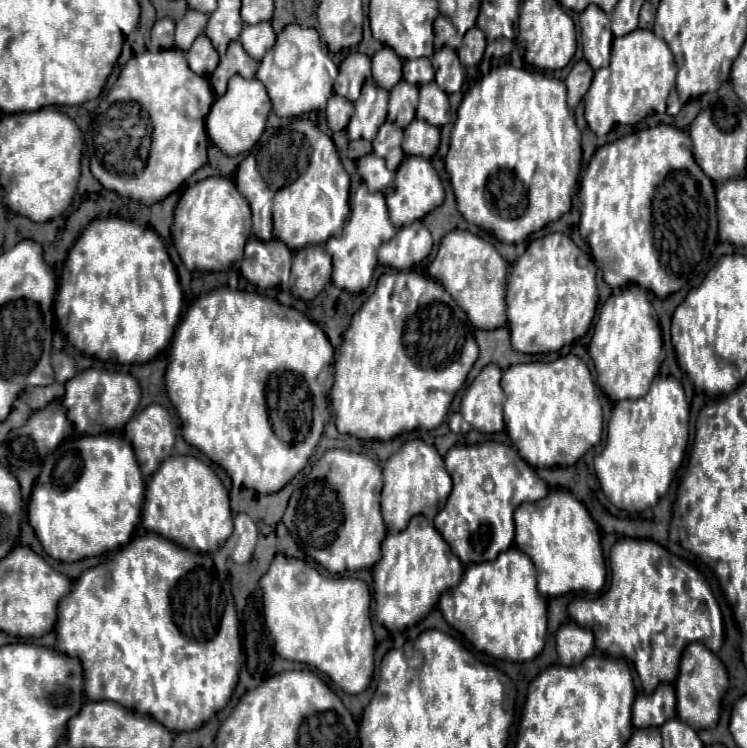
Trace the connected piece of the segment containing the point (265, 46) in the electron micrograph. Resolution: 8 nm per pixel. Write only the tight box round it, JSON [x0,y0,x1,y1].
[240,22,276,60]

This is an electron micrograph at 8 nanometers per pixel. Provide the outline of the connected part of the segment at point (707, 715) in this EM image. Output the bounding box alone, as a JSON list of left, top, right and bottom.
[676,642,728,730]

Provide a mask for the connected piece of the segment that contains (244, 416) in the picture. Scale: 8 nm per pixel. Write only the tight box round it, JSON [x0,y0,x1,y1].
[165,286,334,494]

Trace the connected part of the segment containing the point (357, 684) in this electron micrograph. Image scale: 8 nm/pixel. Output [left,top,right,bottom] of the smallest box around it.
[260,554,374,694]

